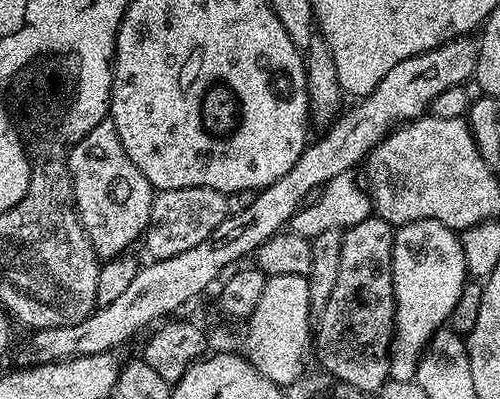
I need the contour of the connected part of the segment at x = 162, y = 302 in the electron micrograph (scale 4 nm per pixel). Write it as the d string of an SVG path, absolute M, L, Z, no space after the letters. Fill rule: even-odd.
M473 37L452 39L442 47L424 51L415 57L407 57L407 61L399 61L399 65L395 65L395 69L391 69L391 73L387 73L387 77L383 77L379 85L375 85L371 94L354 102L357 104L350 111L348 108L324 132L325 139L319 140L314 147L313 144L306 146L299 161L291 165L291 173L283 173L279 181L262 187L257 192L255 201L251 201L251 205L243 209L243 213L229 214L219 225L219 229L215 229L211 237L199 241L195 249L175 253L175 257L146 262L146 267L144 264L135 273L135 281L131 281L131 286L125 292L119 293L116 301L111 301L111 305L106 307L97 307L83 321L66 327L34 330L30 334L33 336L18 349L16 366L21 369L38 367L60 363L63 359L73 359L77 355L112 352L117 349L113 347L123 346L144 327L152 328L158 321L177 313L172 311L179 310L196 295L203 294L213 282L216 284L234 266L232 263L236 259L241 259L244 255L252 256L257 247L263 245L263 241L282 230L298 207L324 187L327 181L331 181L331 177L353 171L356 163L357 166L364 164L369 152L379 146L390 131L398 125L422 118L432 108L439 93L447 93L447 89L468 84L468 79L470 82L477 70L477 44L478 40Z

